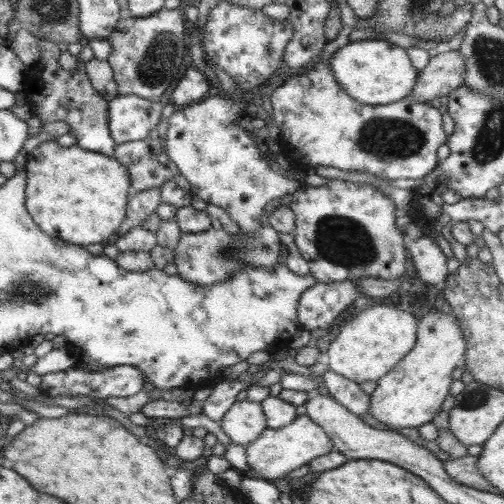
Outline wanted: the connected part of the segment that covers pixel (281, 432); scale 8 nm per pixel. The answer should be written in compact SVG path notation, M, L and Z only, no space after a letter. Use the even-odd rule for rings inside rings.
M297 416L288 426L280 429L266 428L256 441L252 441L245 449L248 467L255 475L260 479L280 484L281 480L293 470L300 469L312 460L333 451L333 442L310 418Z

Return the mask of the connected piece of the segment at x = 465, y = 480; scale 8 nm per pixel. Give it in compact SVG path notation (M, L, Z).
M464 456L462 458L454 458L443 462L444 471L456 482L475 488L476 490L483 490L494 494L500 494L497 488L494 488L484 476L479 474L476 469L477 458L472 456Z

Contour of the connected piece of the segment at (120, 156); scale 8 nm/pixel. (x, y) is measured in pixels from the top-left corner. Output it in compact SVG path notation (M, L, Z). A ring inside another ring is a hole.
M149 136L115 144L113 157L128 169L132 190L145 192L161 189L164 182L179 175L177 166L168 158L162 145L160 138Z

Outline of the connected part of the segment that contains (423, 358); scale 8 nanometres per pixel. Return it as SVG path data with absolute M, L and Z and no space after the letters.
M440 310L436 314L424 315L417 320L417 339L412 350L400 359L393 370L377 380L374 392L369 395L369 414L394 430L403 428L419 428L433 419L441 412L443 401L448 396L452 386L452 372L459 364L465 362L466 340L464 332L456 320L456 316L449 310Z

